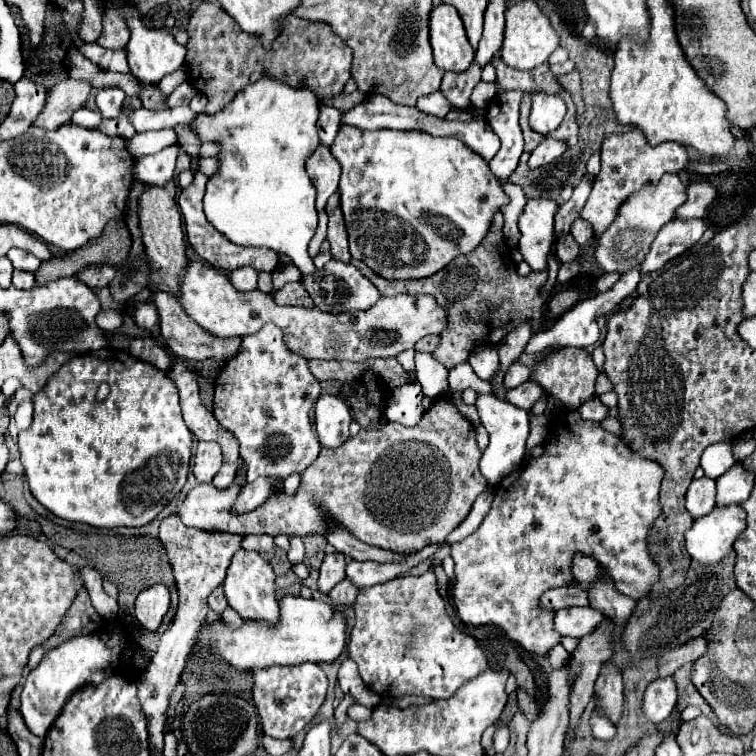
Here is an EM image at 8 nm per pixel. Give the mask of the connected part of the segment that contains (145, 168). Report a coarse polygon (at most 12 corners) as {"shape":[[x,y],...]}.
{"shape":[[177,145],[135,159],[135,179],[165,185],[175,175]]}

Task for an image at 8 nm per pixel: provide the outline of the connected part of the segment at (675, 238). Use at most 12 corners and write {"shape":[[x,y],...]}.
{"shape":[[673,219],[657,233],[641,263],[661,269],[701,239],[703,219]]}

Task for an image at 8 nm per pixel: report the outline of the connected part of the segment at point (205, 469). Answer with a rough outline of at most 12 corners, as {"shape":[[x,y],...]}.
{"shape":[[199,441],[193,475],[211,483],[223,461],[221,447]]}

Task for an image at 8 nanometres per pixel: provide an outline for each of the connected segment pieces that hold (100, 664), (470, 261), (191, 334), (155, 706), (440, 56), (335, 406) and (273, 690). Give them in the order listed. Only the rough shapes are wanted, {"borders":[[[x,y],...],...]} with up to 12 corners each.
{"borders":[[[121,627],[71,637],[27,675],[21,715],[45,737],[79,687],[113,675]],[[497,213],[483,243],[381,295],[431,293],[447,311],[433,355],[447,369],[521,323],[545,329],[547,271],[515,273]],[[153,293],[165,341],[177,357],[229,361],[241,339],[209,335],[179,307]],[[161,521],[179,589],[173,623],[139,677],[163,749],[169,695],[243,537]],[[433,7],[435,65],[465,71],[475,51],[455,7]],[[339,395],[315,403],[315,429],[325,449],[349,437],[349,407]],[[315,663],[253,671],[263,733],[313,721],[327,677]]]}

